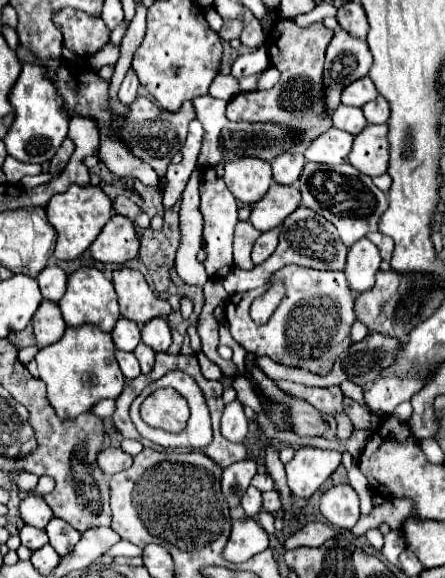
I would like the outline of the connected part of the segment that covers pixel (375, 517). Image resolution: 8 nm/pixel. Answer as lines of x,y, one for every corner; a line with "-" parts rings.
386,500
384,506
372,508
370,514
360,516
358,524
352,528
354,534
366,534
370,528
378,528
382,522
388,524
392,530
400,530
404,520
410,516
412,502
410,500

